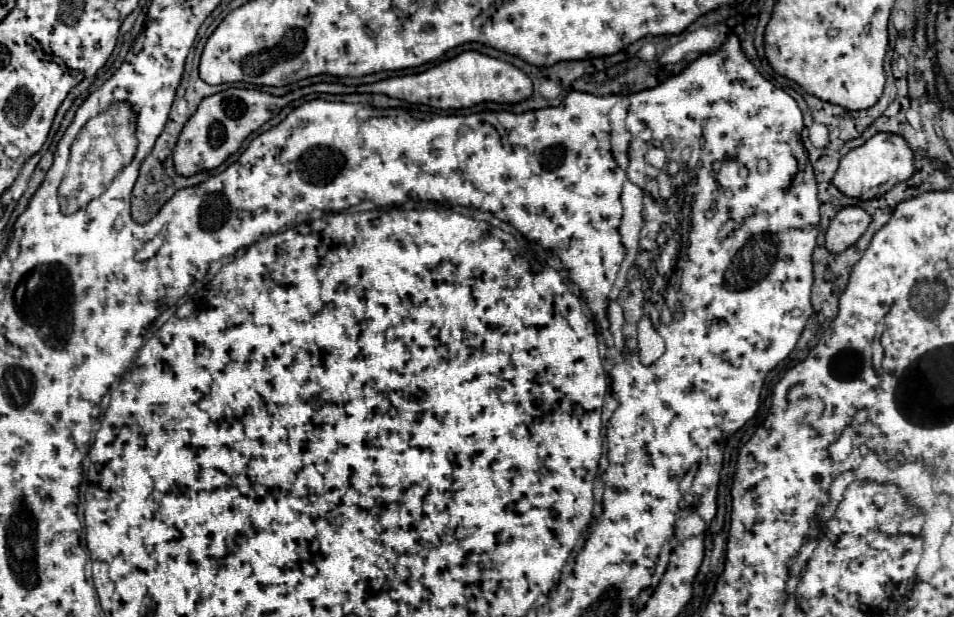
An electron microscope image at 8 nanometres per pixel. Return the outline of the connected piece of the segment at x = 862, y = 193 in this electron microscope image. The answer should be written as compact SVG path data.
M877 133L875 137L865 141L861 147L851 149L841 159L839 169L833 177L833 185L849 197L869 201L869 199L877 199L877 197L885 195L897 183L907 181L913 173L915 173L915 163L913 163L913 151L911 151L909 143L901 135Z

